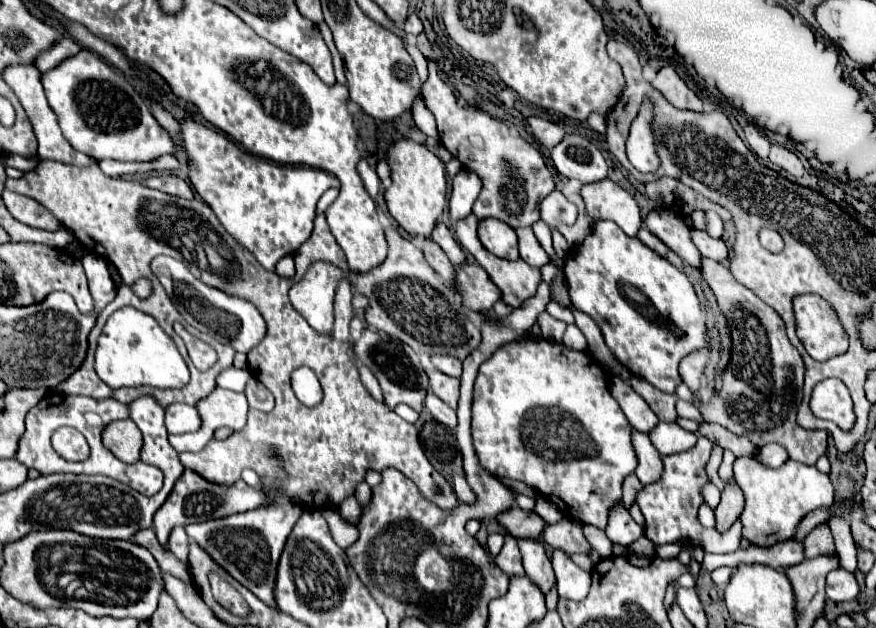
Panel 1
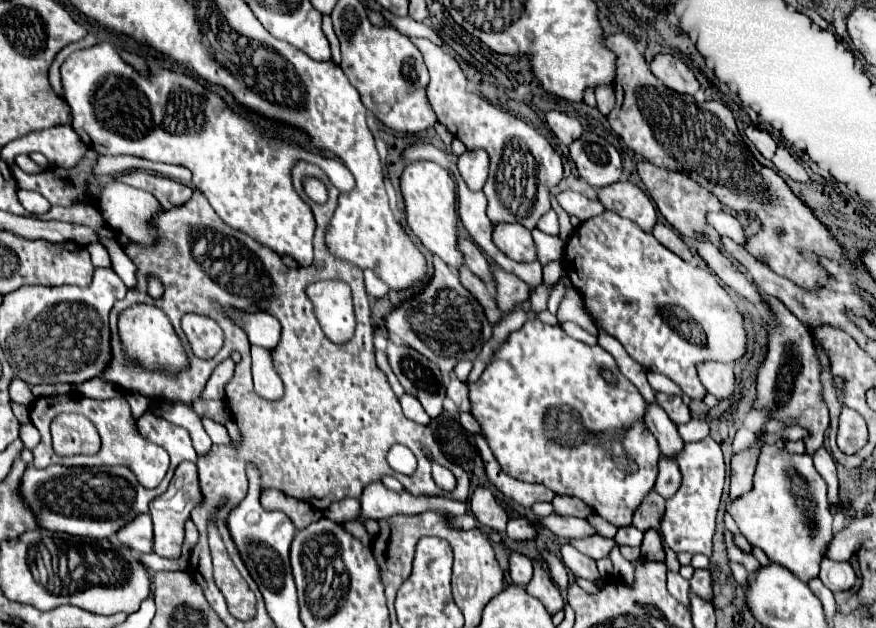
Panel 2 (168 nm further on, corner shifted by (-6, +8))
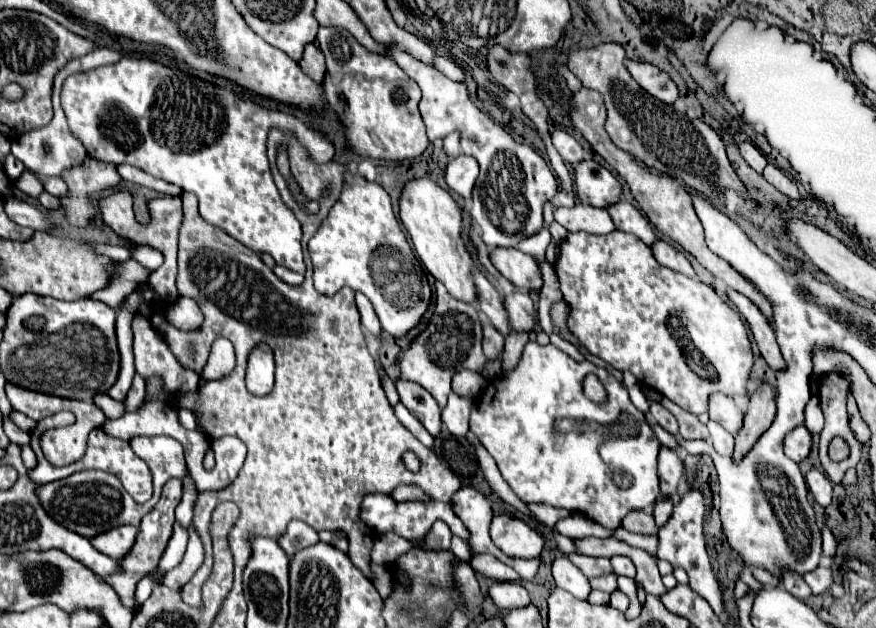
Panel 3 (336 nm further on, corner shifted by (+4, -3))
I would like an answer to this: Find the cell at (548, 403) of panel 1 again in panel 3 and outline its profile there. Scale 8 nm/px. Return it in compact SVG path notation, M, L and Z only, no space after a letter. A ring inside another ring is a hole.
M529 341L519 365L489 381L479 405L471 411L469 425L479 443L495 459L503 479L523 503L547 503L563 509L577 509L603 527L617 529L627 513L651 509L659 497L657 455L661 443L645 415L631 403L627 389L623 389L607 369L601 369L591 361L577 363L551 343L541 347L537 341ZM589 373L595 373L607 391L607 401L601 405L593 403L583 393L583 379ZM605 441L607 453L599 453L599 447Z

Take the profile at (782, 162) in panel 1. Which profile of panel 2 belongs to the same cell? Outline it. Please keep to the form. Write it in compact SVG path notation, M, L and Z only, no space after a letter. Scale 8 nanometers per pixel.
M783 146L777 148L777 152L775 152L775 156L773 156L773 164L775 164L781 172L785 172L787 176L791 176L793 180L805 182L805 180L809 178L807 172L805 172L805 168L803 168Z

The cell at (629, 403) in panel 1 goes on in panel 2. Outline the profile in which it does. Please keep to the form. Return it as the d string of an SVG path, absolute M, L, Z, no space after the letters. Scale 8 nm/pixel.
M647 402L643 420L649 432L657 438L659 448L665 456L675 456L677 450L681 450L683 440L677 432L677 426L669 420L669 416L665 414L665 410L661 410L661 406L657 406L655 402Z

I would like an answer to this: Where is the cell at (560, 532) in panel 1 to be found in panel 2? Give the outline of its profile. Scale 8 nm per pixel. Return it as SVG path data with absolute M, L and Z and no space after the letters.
M593 534L593 536L587 536L587 538L571 538L569 544L575 546L581 554L587 554L587 556L599 560L599 558L609 556L615 542L611 538L603 538L599 534Z

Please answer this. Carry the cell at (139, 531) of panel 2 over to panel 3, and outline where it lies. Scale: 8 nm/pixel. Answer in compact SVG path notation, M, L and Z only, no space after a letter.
M123 525L123 527L115 527L115 529L109 529L109 531L95 535L91 539L91 545L99 553L105 553L105 555L115 557L115 559L123 559L135 541L135 535L137 535L137 527Z

